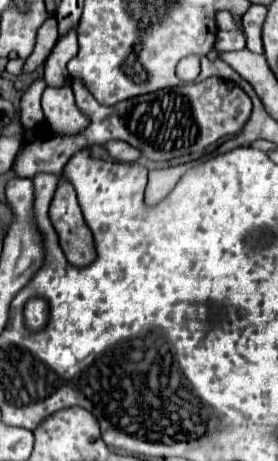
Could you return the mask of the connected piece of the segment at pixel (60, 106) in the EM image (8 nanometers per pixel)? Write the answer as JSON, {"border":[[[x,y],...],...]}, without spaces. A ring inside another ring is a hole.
{"border":[[[70,86],[64,88],[46,88],[42,94],[42,110],[46,132],[50,136],[76,136],[78,132],[86,130],[90,118],[76,106],[74,94]]]}

